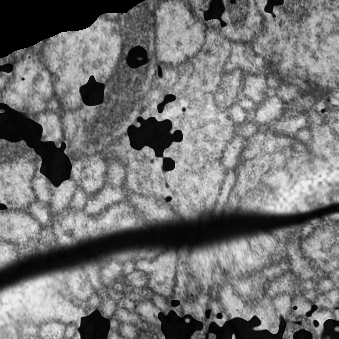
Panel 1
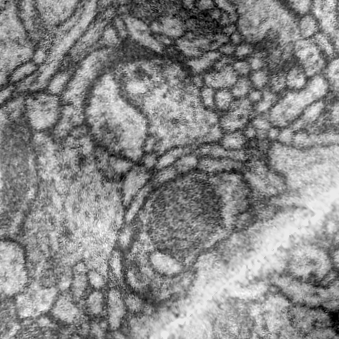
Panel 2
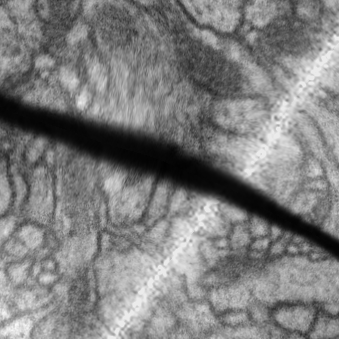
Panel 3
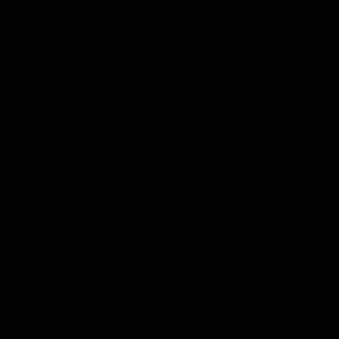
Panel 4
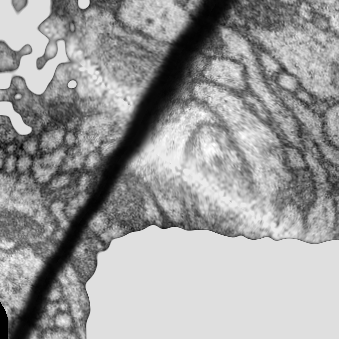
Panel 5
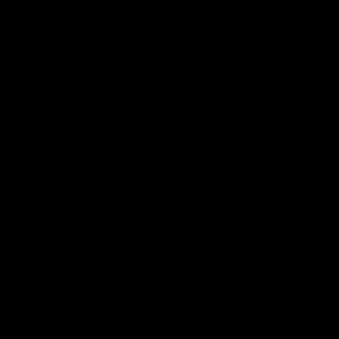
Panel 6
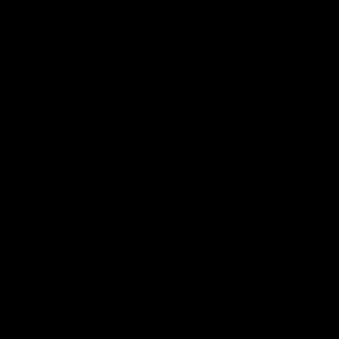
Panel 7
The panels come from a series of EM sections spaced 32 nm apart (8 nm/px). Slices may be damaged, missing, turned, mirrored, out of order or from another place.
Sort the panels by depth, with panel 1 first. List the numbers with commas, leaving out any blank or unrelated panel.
1, 2, 3, 5

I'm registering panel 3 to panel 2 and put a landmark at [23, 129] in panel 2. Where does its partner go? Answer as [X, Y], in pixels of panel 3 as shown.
[220, 87]

